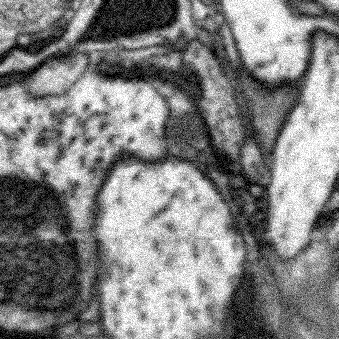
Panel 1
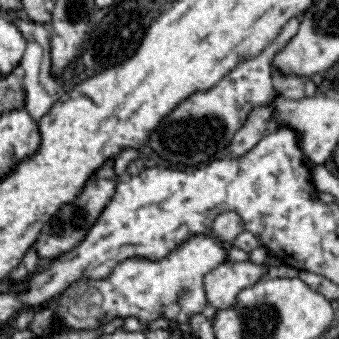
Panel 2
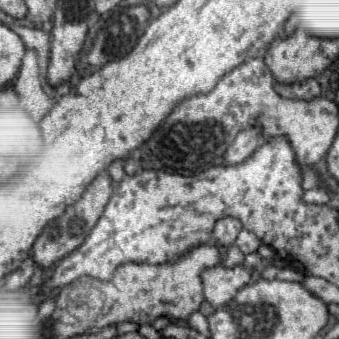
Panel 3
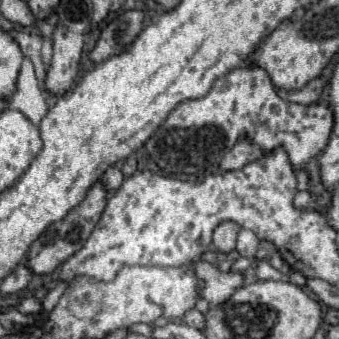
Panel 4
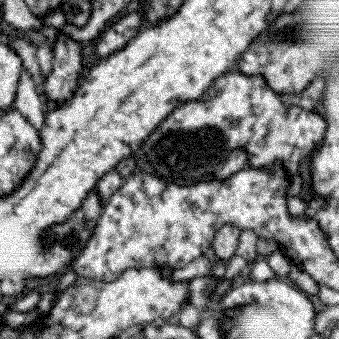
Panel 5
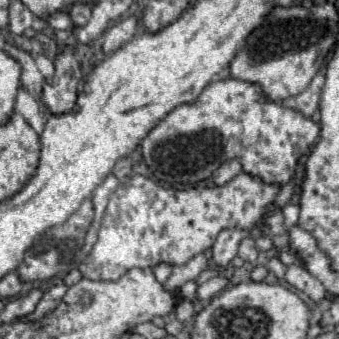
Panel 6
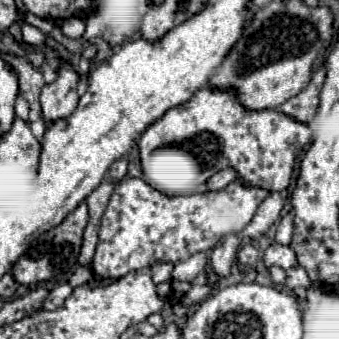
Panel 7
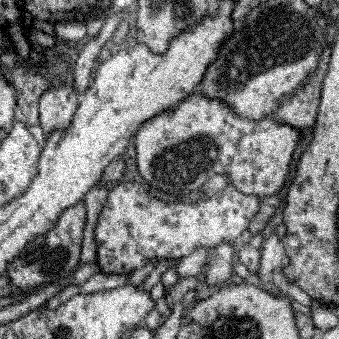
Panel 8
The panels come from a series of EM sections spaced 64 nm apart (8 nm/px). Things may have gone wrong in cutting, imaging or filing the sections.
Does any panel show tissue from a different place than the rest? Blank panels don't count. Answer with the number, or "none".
1

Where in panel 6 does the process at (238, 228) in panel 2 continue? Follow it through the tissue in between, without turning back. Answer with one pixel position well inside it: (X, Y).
(225, 250)

